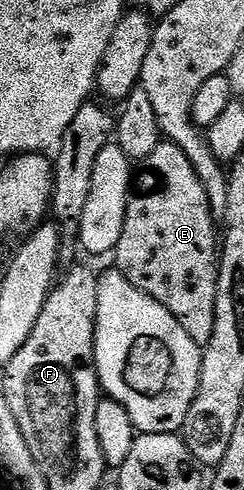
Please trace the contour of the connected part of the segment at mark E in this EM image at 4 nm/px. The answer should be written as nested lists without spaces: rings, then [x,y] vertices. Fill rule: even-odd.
[[[161,143],[155,154],[148,156],[136,173],[135,194],[130,195],[127,202],[127,218],[123,222],[123,234],[119,237],[115,253],[115,267],[125,275],[127,282],[131,282],[131,286],[162,304],[201,349],[209,345],[211,334],[215,334],[219,228],[213,223],[215,217],[207,190],[203,190],[203,182],[199,182],[195,166],[187,162],[187,154],[183,154],[179,146]]]

